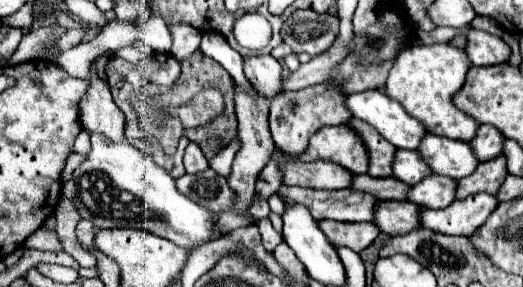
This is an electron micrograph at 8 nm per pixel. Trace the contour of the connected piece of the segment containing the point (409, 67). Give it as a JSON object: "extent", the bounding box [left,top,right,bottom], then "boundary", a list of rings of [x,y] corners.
{"extent":[385,43,479,143],"boundary":[[[447,43],[409,45],[393,61],[393,67],[385,83],[385,93],[387,97],[399,101],[409,115],[421,121],[427,133],[469,143],[469,139],[473,139],[473,135],[477,133],[479,125],[475,123],[473,117],[461,113],[451,103],[451,97],[465,83],[467,69],[469,69],[469,57],[465,55],[465,51],[455,49]]]}

